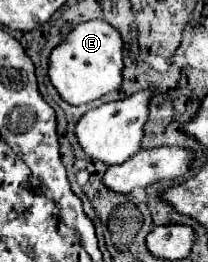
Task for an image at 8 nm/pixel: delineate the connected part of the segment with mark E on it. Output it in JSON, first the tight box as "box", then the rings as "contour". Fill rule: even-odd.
{"box":[50,19,126,105],"contour":[[[94,19],[88,23],[80,23],[72,29],[72,33],[52,51],[50,55],[50,81],[62,95],[62,99],[70,105],[86,105],[96,101],[122,85],[122,71],[124,71],[124,53],[126,43],[120,31],[104,21]]]}

